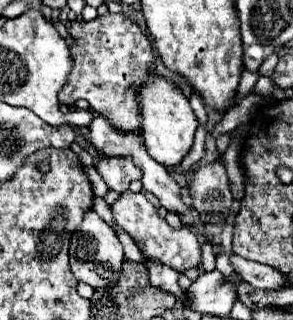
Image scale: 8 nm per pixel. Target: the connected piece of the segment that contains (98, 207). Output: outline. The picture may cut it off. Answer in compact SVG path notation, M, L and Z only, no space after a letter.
M94 198L94 202L92 202L92 210L102 218L102 220L106 220L108 224L110 224L110 228L114 230L114 226L116 226L116 222L114 222L114 216L112 216L112 210L110 210L110 206L104 202L104 198Z

